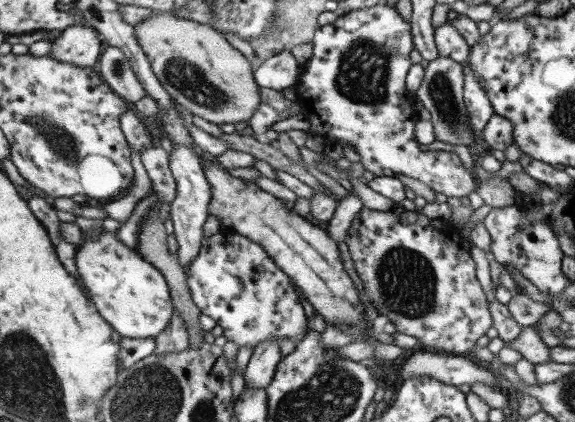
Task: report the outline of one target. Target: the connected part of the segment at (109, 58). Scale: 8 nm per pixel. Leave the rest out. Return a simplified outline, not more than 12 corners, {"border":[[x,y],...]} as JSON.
{"border":[[108,46],[95,68],[131,105],[148,95],[120,48]]}

